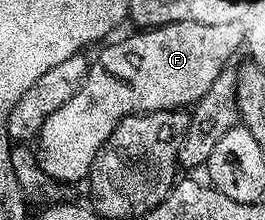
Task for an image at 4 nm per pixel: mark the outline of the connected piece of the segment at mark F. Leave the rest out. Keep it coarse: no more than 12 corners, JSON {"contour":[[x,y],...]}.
{"contour":[[191,21],[101,46],[40,129],[49,180],[87,180],[127,115],[191,108],[241,50]]}

